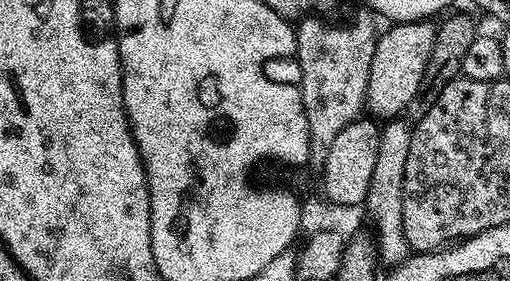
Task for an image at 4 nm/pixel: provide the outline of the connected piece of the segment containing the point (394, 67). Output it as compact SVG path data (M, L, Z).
M430 20L404 21L390 26L388 33L380 32L375 43L373 63L369 67L366 108L376 113L376 118L395 119L419 93L423 77L428 76L427 65L435 51L436 26Z

